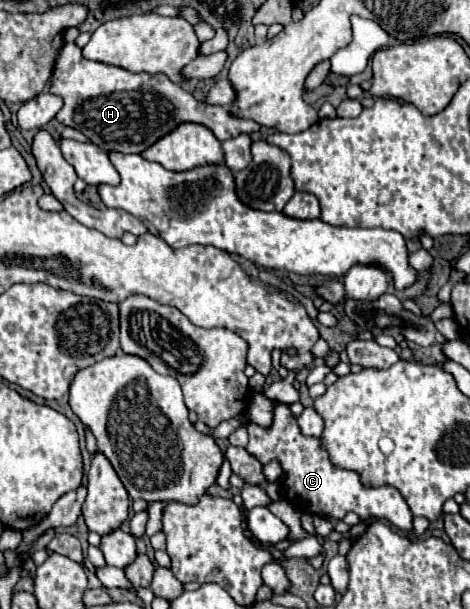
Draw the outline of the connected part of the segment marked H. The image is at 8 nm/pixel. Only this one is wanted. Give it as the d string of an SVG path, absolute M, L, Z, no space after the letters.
M65 44L57 56L51 94L61 96L65 106L57 120L87 136L103 152L141 154L159 138L173 132L179 124L195 122L209 128L217 140L229 140L239 134L253 134L261 130L255 120L235 118L223 106L211 106L195 100L179 84L171 82L165 74L129 72L103 62L85 60L77 44Z

